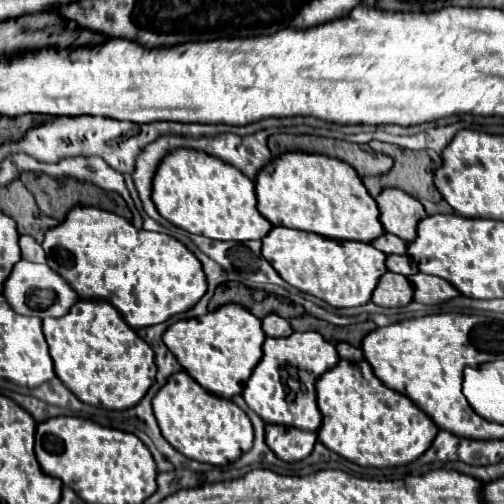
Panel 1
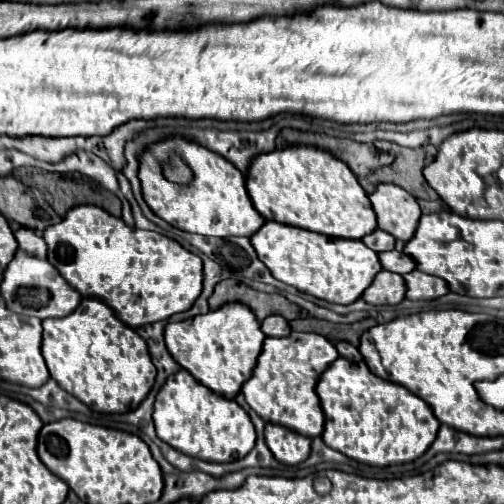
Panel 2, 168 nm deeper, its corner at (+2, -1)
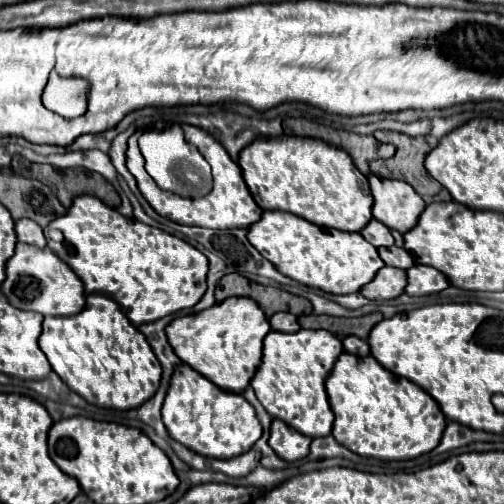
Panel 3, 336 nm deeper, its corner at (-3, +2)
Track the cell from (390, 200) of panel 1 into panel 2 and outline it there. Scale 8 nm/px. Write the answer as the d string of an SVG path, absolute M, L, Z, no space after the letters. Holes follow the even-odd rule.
M382 183L374 193L370 193L370 203L382 231L388 231L402 241L412 239L422 211L408 191L392 183Z

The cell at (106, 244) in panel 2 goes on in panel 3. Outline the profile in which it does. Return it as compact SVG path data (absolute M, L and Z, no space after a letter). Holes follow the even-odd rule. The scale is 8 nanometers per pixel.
M77 196L73 206L67 210L65 216L55 218L45 228L45 238L49 248L71 266L71 270L83 280L85 292L105 294L113 298L131 324L141 326L147 322L155 322L167 314L175 314L183 308L195 306L207 290L207 258L191 244L183 242L177 236L171 236L159 228L147 226L137 220L127 220L117 210L105 206L95 196Z

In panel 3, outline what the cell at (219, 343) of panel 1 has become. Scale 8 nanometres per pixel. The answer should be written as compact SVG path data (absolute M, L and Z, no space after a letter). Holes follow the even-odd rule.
M227 298L215 308L203 312L175 318L167 328L167 340L173 346L175 354L201 372L207 380L219 388L241 392L249 386L257 366L261 364L263 338L269 334L271 326L263 310L251 298Z

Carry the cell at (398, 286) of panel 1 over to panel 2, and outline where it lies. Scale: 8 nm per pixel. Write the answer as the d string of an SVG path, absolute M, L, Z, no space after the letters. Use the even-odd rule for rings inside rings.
M380 271L372 285L362 293L362 299L370 305L398 305L404 299L406 285L402 275L392 271Z

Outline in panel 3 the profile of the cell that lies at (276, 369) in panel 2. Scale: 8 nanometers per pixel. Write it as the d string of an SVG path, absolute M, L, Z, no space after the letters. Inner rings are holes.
M271 330L265 336L263 360L251 380L257 400L273 416L291 424L307 436L327 436L333 428L333 412L325 394L325 378L333 370L333 364L343 354L343 344L327 330L299 330L283 334Z

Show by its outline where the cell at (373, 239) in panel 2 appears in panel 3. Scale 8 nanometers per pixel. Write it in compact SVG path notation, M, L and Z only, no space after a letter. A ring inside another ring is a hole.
M371 220L363 230L361 234L375 246L375 248L381 248L381 246L391 246L393 244L393 236L391 236L391 230L381 224L379 220Z

